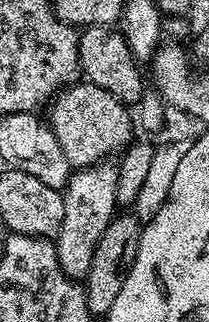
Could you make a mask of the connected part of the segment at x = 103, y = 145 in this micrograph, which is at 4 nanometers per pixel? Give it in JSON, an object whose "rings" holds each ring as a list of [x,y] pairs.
{"rings":[[[77,83],[61,89],[51,102],[51,109],[52,130],[73,170],[107,162],[111,153],[123,154],[134,140],[134,117],[131,112],[128,114],[129,106],[97,85]]]}

